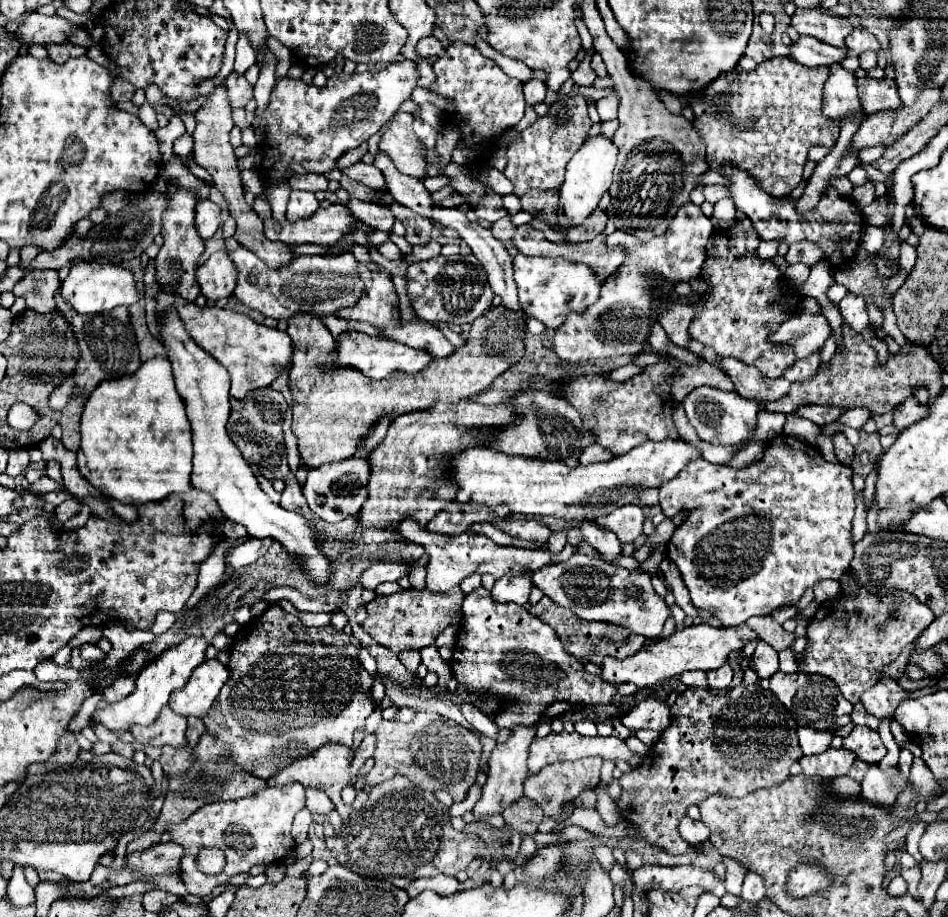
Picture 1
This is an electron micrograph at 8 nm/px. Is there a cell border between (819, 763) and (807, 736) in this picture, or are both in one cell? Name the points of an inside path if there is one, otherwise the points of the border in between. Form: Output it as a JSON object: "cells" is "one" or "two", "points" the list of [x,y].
{"cells":"two","points":[[804,755],[810,756],[818,753],[823,753],[825,750],[828,750],[831,747]]}

